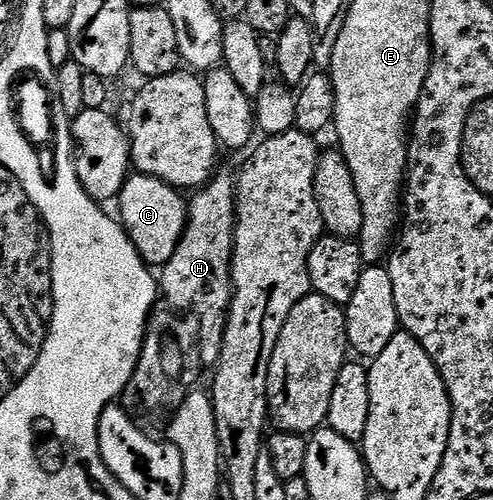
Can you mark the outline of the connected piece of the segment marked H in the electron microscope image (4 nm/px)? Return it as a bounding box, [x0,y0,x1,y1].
[160,170,235,365]

